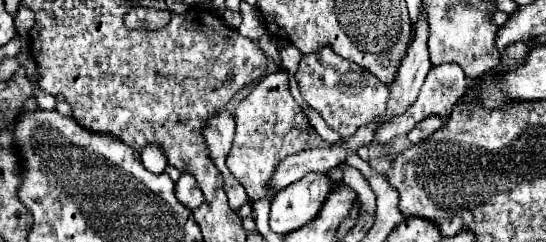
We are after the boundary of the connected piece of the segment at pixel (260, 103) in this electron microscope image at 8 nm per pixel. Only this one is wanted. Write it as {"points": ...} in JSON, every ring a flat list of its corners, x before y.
{"points":[[276,71,272,75,266,75,250,91,250,95,234,109,234,121,236,121,236,135,232,149,226,157,226,167,246,189,250,199,262,199,264,181,272,177,272,169,276,169,276,165,284,157,300,153,308,147,306,139,310,123,288,91,288,73]]}

